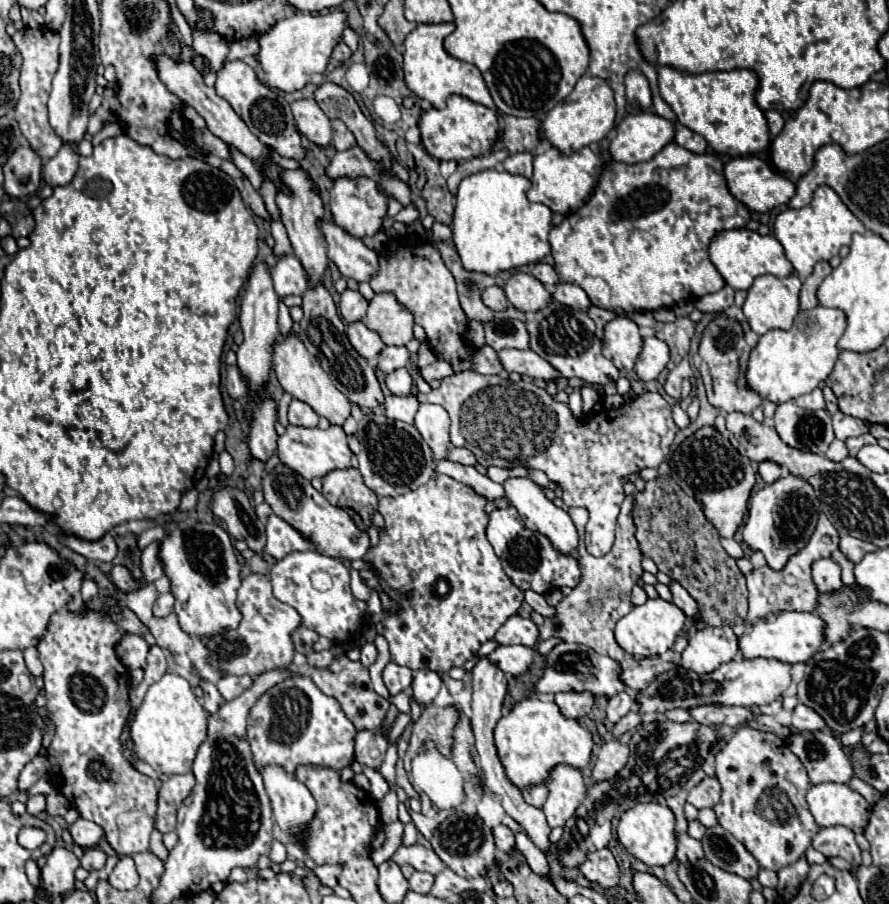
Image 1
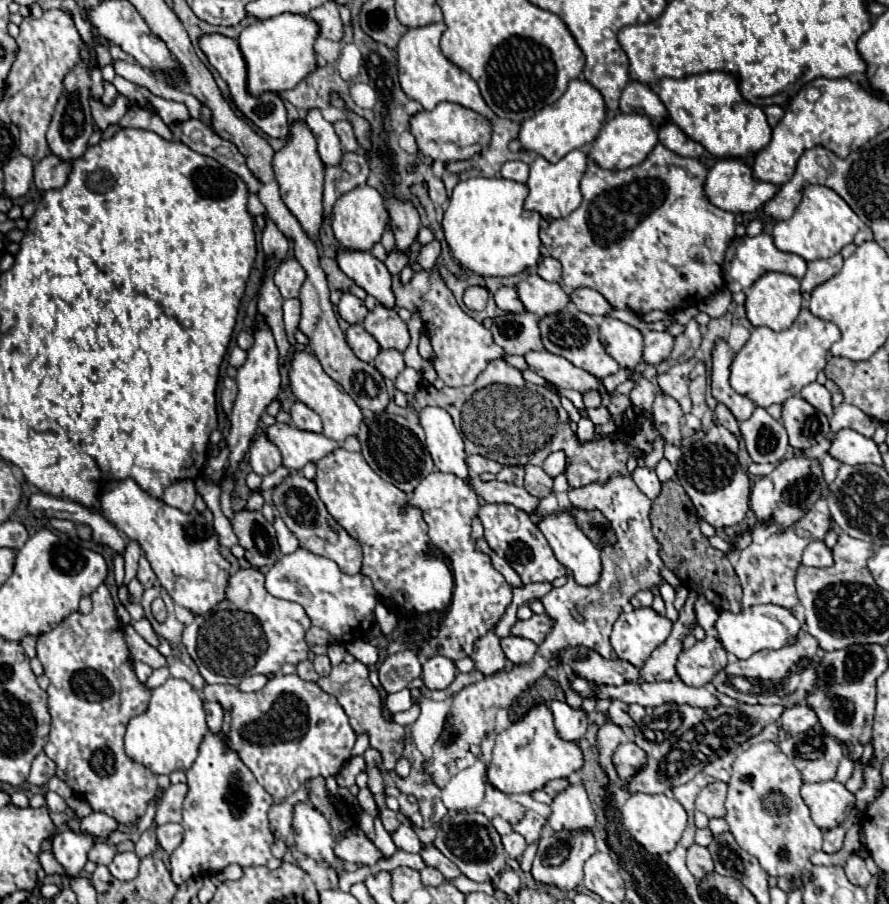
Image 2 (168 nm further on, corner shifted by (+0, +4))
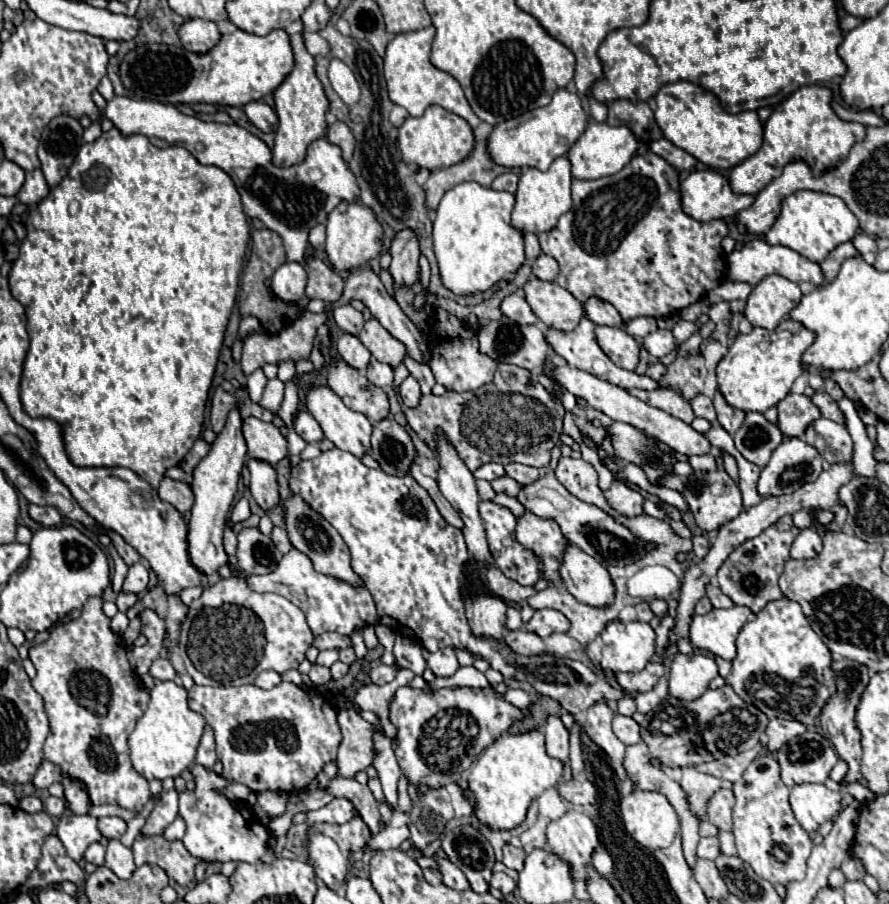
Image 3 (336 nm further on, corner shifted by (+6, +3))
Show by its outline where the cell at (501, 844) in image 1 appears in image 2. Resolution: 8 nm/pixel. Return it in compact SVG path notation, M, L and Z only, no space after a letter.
M512 831L512 833L508 833L508 835L502 835L502 845L504 845L506 853L508 853L512 859L520 859L528 843L524 841L522 835L518 835L518 833Z

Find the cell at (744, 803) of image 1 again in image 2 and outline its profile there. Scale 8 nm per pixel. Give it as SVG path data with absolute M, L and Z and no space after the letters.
M756 743L750 745L746 751L742 751L736 761L732 763L732 777L728 781L728 797L726 797L726 823L730 827L730 833L738 841L738 845L754 855L760 865L766 869L772 877L796 877L810 865L810 855L814 851L822 849L822 831L816 827L816 823L810 817L810 809L800 797L802 787L800 771L794 767L794 763L782 753L782 749L772 743Z

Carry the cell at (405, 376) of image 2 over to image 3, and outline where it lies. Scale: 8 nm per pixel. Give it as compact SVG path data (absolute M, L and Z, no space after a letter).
M408 376L402 384L400 384L400 398L402 398L402 404L408 406L408 408L414 408L420 404L420 386L418 386L418 380L414 376Z

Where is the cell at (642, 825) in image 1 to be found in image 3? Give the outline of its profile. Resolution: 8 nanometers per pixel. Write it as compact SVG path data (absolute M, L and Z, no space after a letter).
M634 790L632 794L624 796L620 802L620 810L622 810L622 820L624 820L624 828L626 832L642 846L650 848L650 850L658 850L658 848L668 848L674 838L680 832L680 822L678 822L678 814L674 812L674 808L670 806L668 798L660 792L648 792L648 790Z

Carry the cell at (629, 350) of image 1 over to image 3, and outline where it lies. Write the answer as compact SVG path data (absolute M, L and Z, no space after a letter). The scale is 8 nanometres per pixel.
M596 326L596 338L602 352L620 368L634 370L638 366L638 342L622 328Z

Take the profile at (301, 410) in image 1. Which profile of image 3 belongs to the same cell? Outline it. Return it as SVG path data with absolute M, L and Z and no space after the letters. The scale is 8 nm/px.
M298 412L294 418L294 430L306 444L318 444L324 438L320 424L310 412Z

